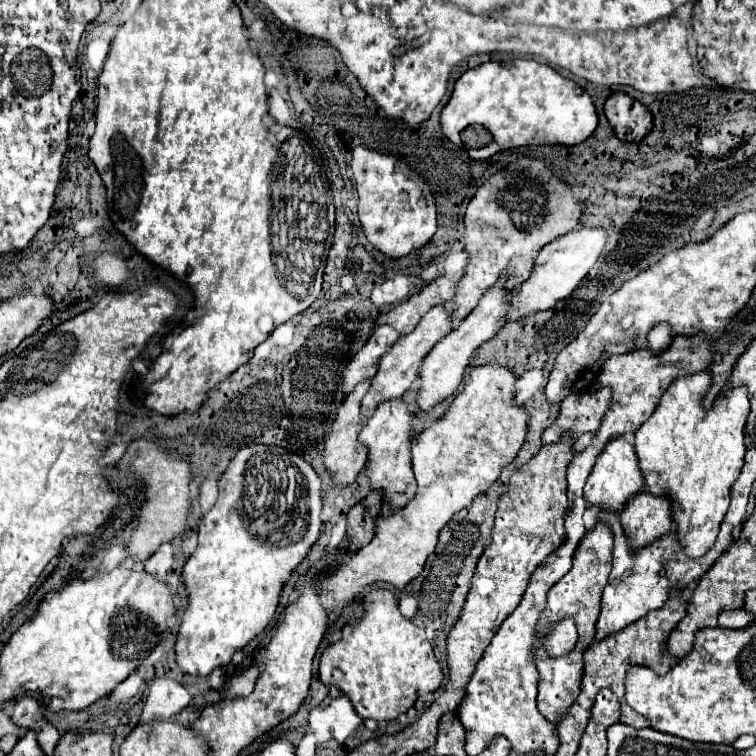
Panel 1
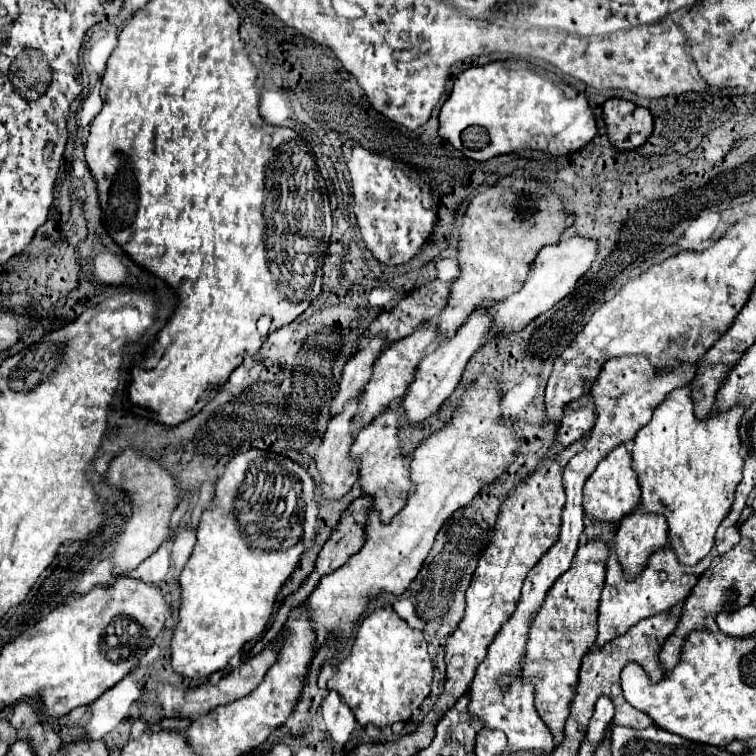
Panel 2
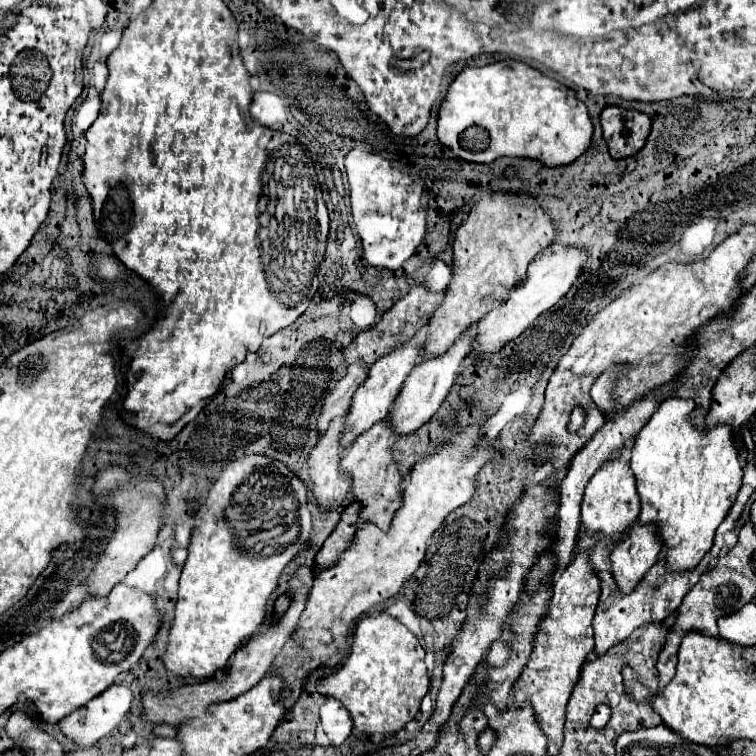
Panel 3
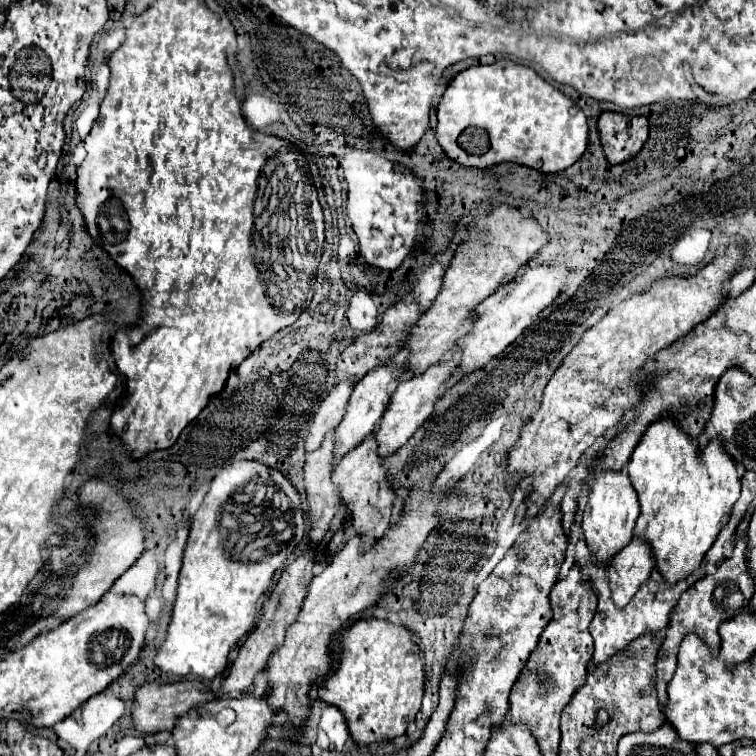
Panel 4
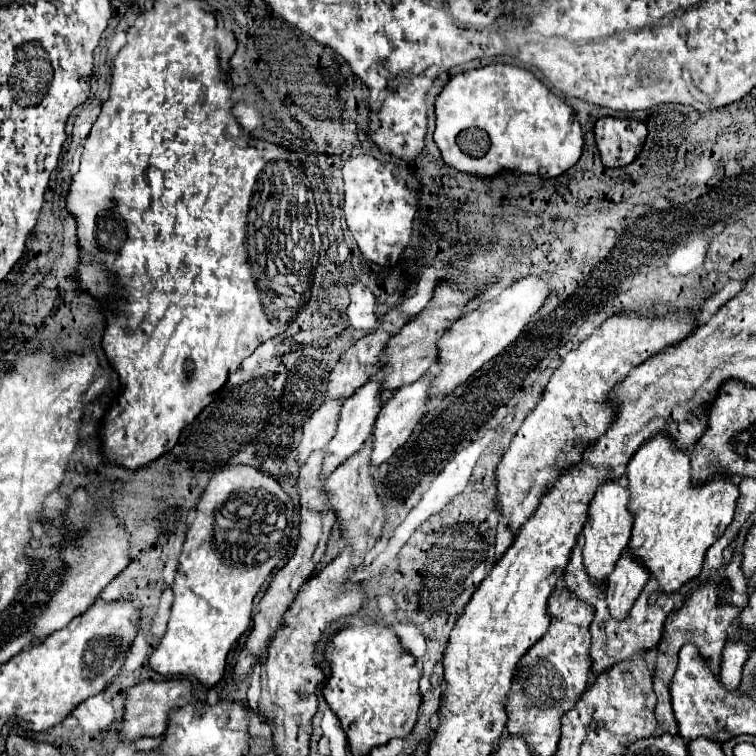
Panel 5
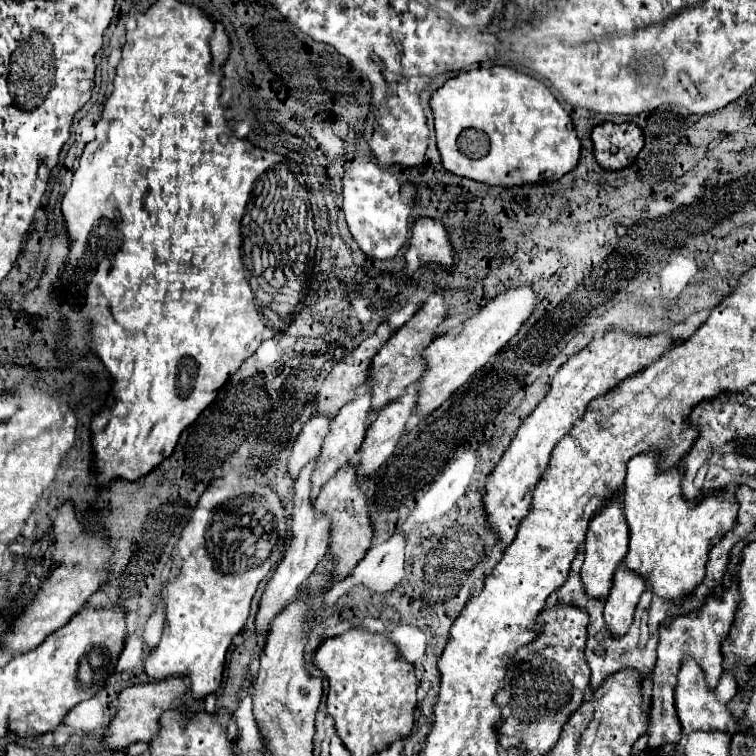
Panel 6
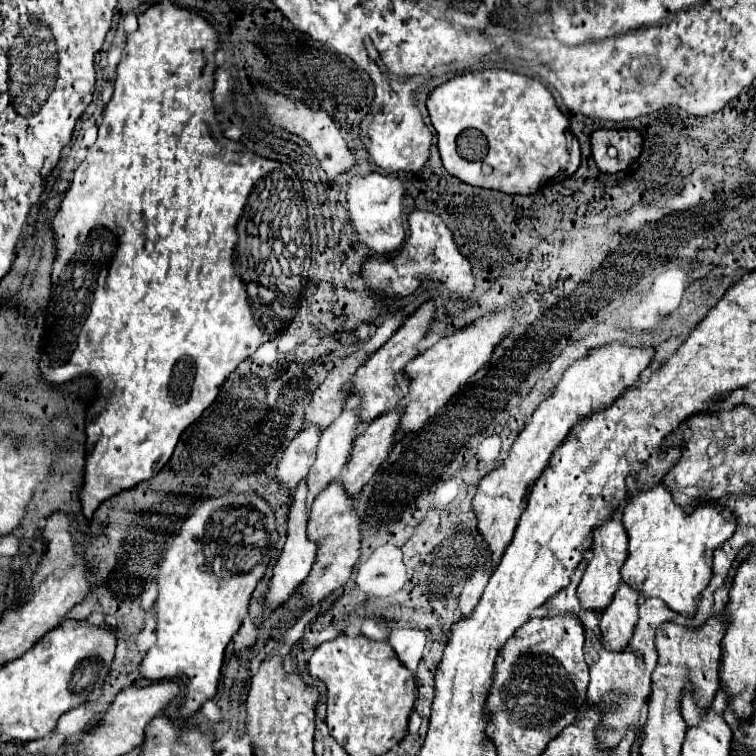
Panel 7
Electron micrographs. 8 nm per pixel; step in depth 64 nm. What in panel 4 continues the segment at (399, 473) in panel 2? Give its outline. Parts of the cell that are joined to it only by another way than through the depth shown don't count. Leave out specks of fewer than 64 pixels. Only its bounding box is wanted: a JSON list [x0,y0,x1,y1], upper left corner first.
[332,436,394,550]

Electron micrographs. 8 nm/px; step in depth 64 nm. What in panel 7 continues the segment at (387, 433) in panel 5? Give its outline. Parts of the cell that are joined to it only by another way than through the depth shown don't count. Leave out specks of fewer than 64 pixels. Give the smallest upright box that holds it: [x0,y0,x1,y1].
[340,408,402,496]

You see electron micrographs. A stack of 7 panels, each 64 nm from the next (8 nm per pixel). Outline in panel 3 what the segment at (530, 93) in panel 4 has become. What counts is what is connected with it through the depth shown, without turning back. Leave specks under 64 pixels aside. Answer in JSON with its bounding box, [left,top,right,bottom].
[438,60,592,168]

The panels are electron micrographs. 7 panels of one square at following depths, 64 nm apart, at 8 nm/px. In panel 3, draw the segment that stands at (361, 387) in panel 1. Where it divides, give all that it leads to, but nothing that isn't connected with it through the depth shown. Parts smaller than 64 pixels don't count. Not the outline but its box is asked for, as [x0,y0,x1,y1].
[308,416,350,510]

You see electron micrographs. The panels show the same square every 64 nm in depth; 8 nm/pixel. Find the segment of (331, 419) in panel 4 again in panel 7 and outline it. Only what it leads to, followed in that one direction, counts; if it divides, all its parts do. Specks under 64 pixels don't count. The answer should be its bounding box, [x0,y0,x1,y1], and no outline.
[276,426,320,492]

